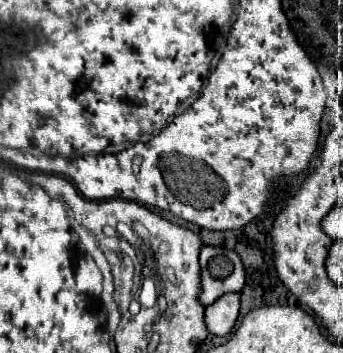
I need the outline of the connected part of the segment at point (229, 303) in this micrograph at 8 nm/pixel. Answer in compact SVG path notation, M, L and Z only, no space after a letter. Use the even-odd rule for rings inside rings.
M224 294L212 306L206 308L206 326L214 336L226 336L232 332L238 320L240 294Z

